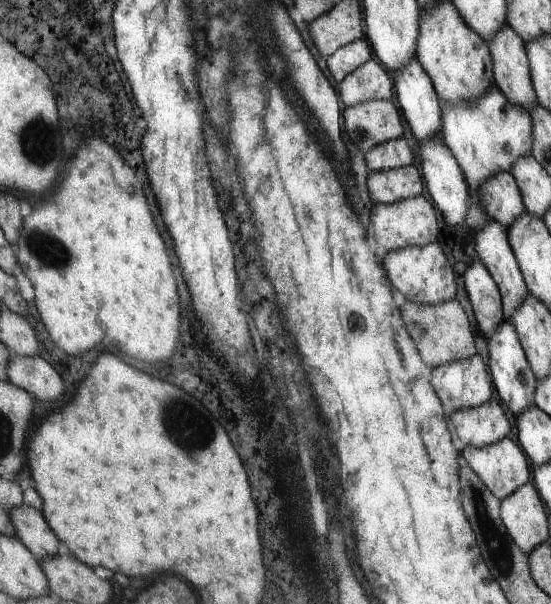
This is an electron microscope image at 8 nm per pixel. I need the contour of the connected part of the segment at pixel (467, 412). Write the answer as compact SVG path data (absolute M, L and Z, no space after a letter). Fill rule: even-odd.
M495 397L478 406L452 412L450 422L454 422L460 440L468 446L493 445L510 432L506 412Z

